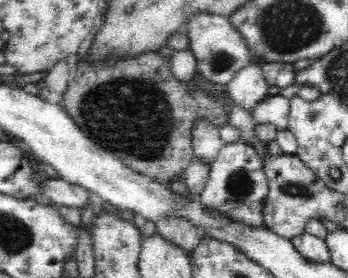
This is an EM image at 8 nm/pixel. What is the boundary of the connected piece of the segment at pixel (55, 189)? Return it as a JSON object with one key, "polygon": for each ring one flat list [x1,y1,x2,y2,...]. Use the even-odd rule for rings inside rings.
{"polygon":[[49,178,43,183,43,194,49,198,52,204,65,207,91,207,90,195,87,190,77,185,66,183,62,178]]}

